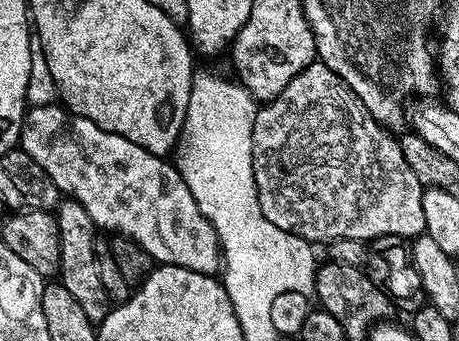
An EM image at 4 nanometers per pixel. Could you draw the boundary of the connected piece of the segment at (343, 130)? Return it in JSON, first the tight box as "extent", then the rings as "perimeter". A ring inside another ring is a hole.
{"extent":[253,60,425,244],"perimeter":[[[314,60],[279,96],[275,96],[270,102],[264,103],[258,109],[253,121],[253,175],[257,185],[257,199],[259,208],[275,228],[283,228],[283,232],[291,232],[300,238],[306,238],[311,244],[333,244],[340,238],[360,238],[372,240],[377,237],[395,236],[404,240],[412,240],[425,229],[425,217],[423,216],[423,204],[421,196],[423,187],[421,181],[411,172],[407,160],[403,160],[401,143],[396,137],[392,138],[390,131],[384,125],[372,118],[371,112],[367,110],[363,102],[354,92],[352,85],[346,79],[341,78],[331,68],[324,65],[320,60]]]}

